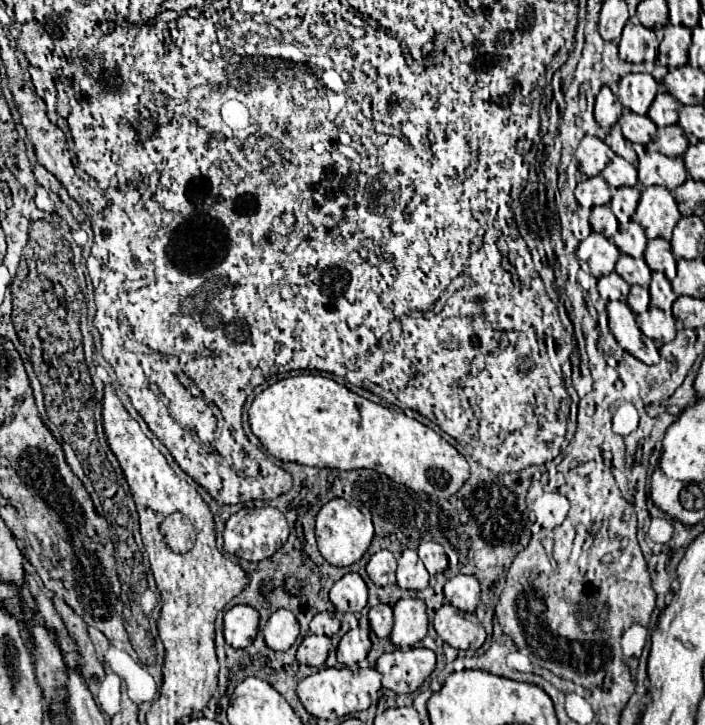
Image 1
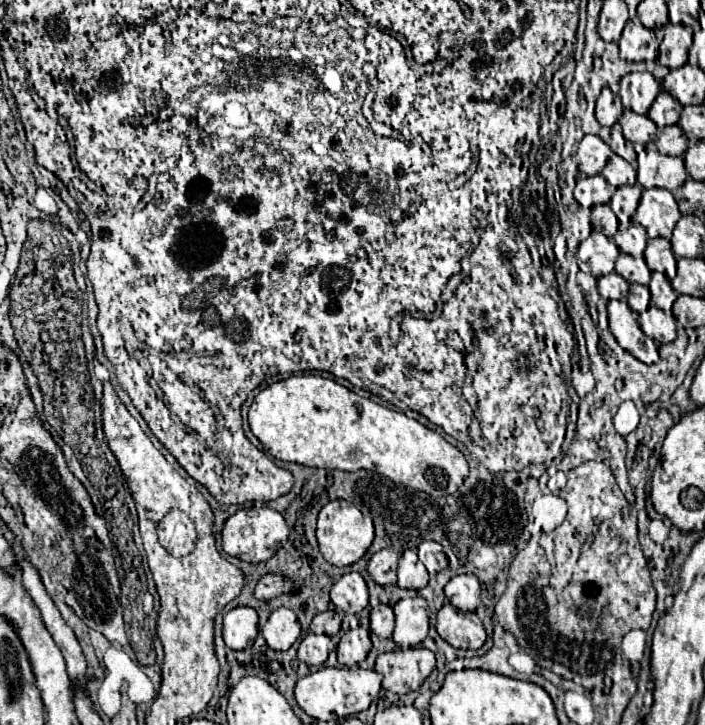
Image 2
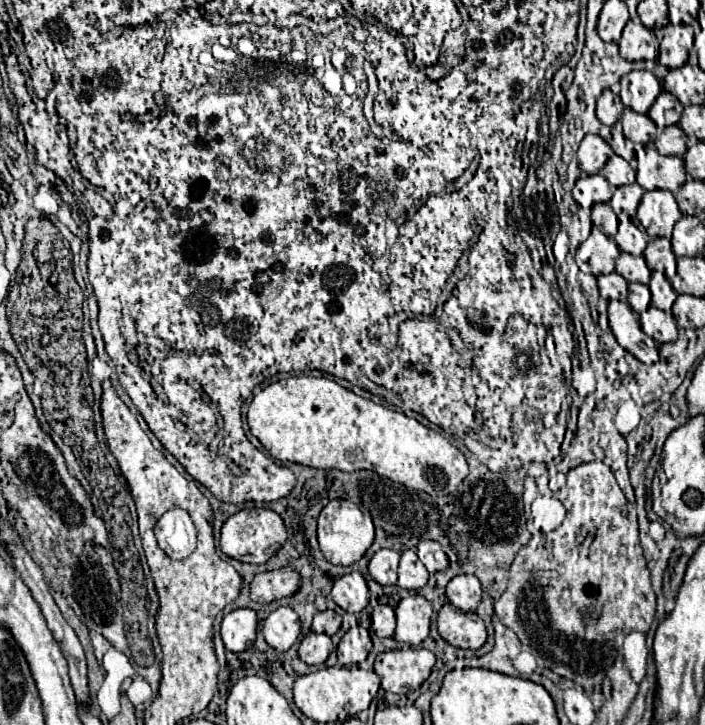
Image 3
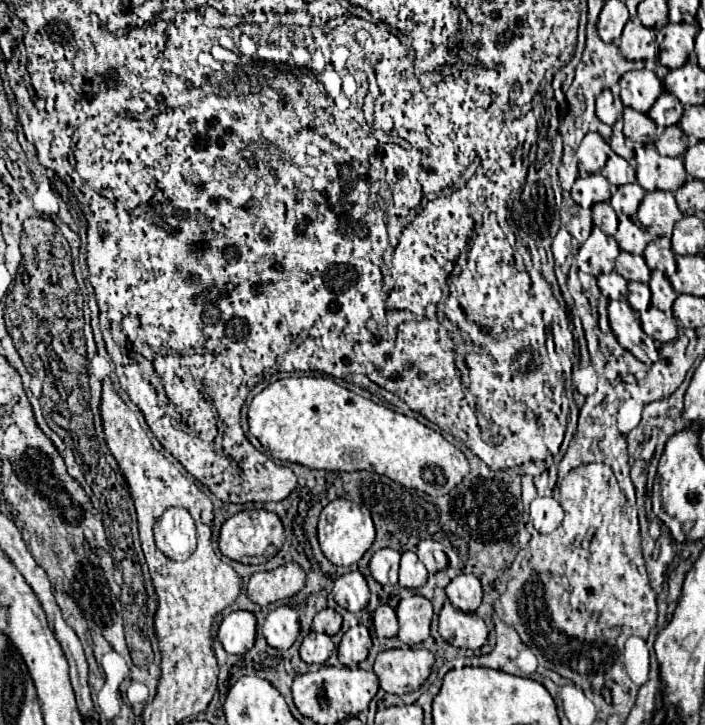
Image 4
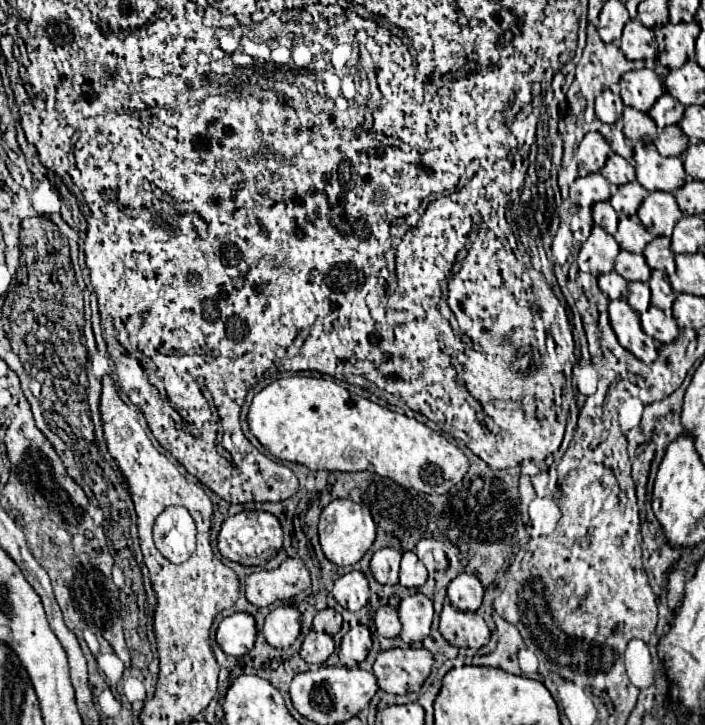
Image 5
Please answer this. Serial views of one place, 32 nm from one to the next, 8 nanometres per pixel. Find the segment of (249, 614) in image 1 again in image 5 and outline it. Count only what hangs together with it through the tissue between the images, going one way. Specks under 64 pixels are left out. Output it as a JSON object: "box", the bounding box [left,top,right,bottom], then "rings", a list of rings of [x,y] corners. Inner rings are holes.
{"box":[216,612,256,656],"rings":[[[236,612],[226,616],[218,626],[216,640],[230,656],[244,656],[250,652],[256,640],[256,622],[252,614]]]}

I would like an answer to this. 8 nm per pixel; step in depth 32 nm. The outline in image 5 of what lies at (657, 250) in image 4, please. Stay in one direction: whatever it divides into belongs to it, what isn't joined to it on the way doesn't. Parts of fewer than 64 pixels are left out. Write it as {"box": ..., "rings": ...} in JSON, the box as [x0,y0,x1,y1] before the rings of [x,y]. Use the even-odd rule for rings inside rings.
{"box":[644,236,676,274],"rings":[[[660,236],[654,238],[646,250],[644,250],[644,258],[648,262],[648,266],[652,270],[662,270],[666,274],[674,274],[676,266],[674,266],[674,252],[670,250],[670,238]]]}

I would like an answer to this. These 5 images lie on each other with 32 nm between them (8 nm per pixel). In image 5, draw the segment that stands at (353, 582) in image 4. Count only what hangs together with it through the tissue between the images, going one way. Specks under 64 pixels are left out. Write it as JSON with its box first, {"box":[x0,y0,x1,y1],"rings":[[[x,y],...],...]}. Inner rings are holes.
{"box":[332,570,370,612],"rings":[[[358,570],[340,576],[334,582],[332,596],[346,610],[356,612],[356,610],[364,608],[368,604],[368,598],[370,598],[370,588],[368,588],[366,576],[362,572],[358,572]]]}

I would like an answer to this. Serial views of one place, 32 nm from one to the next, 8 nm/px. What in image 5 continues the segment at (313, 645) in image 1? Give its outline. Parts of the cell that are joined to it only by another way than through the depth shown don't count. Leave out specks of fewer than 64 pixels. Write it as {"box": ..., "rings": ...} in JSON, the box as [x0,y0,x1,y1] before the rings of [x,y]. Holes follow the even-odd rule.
{"box":[300,630,334,664],"rings":[[[310,630],[300,648],[300,656],[308,664],[324,664],[332,652],[334,652],[334,640],[328,634],[320,634],[316,630]]]}

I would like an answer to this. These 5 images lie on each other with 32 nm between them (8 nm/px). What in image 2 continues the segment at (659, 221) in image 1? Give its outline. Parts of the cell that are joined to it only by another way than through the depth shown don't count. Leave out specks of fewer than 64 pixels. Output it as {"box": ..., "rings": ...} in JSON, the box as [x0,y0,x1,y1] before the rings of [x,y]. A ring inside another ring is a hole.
{"box":[636,188,682,238],"rings":[[[648,188],[642,192],[636,222],[646,228],[648,238],[672,238],[676,222],[682,218],[674,196],[664,188]]]}

